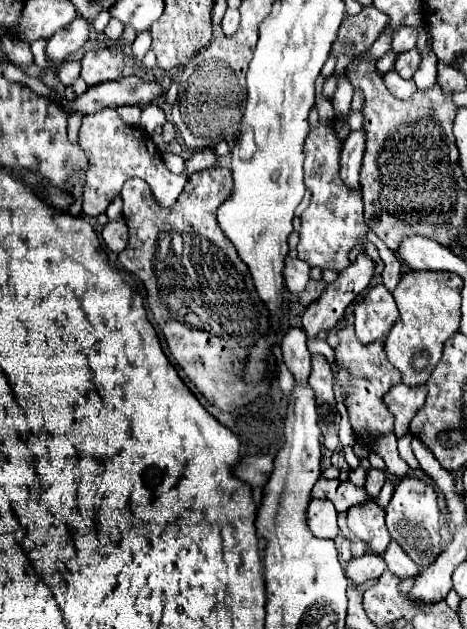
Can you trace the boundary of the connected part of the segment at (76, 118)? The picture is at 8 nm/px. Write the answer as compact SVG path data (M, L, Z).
M72 113L72 115L68 117L67 134L70 142L72 143L78 142L78 132L82 117L84 117L84 115L80 115L80 113Z

